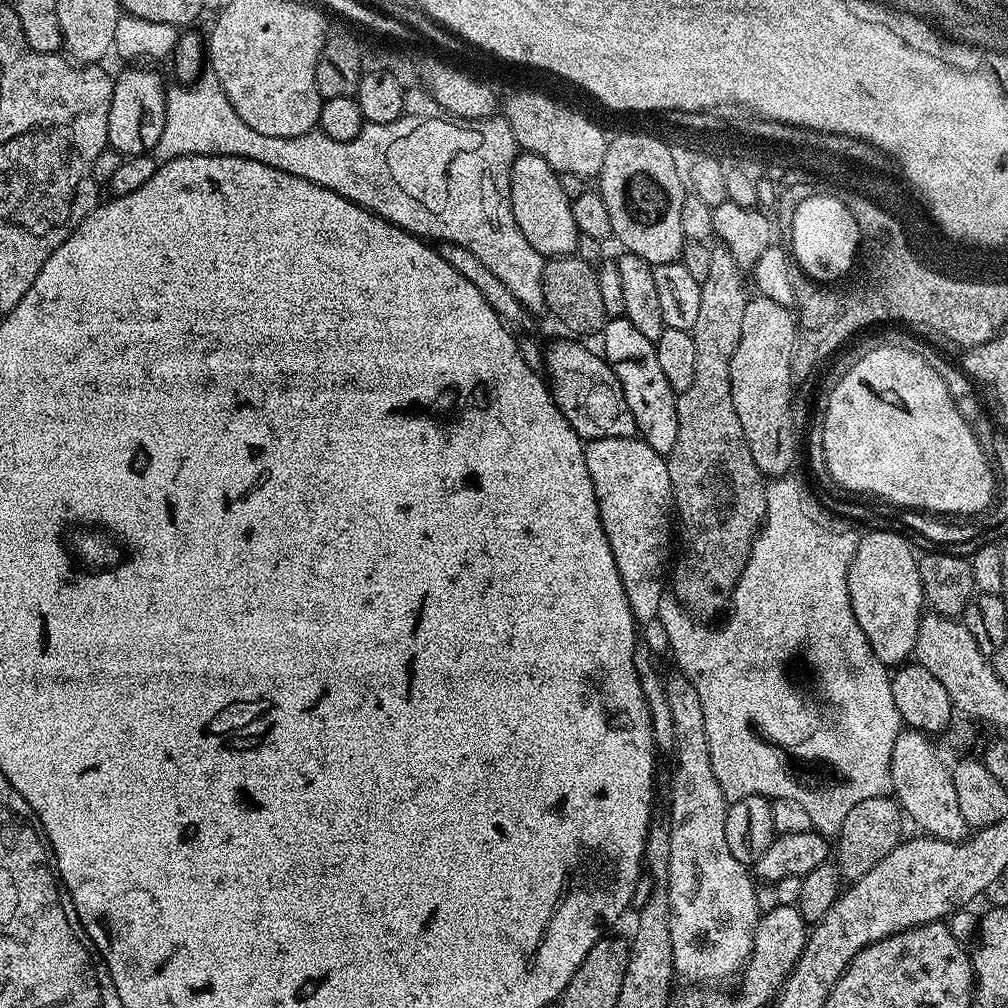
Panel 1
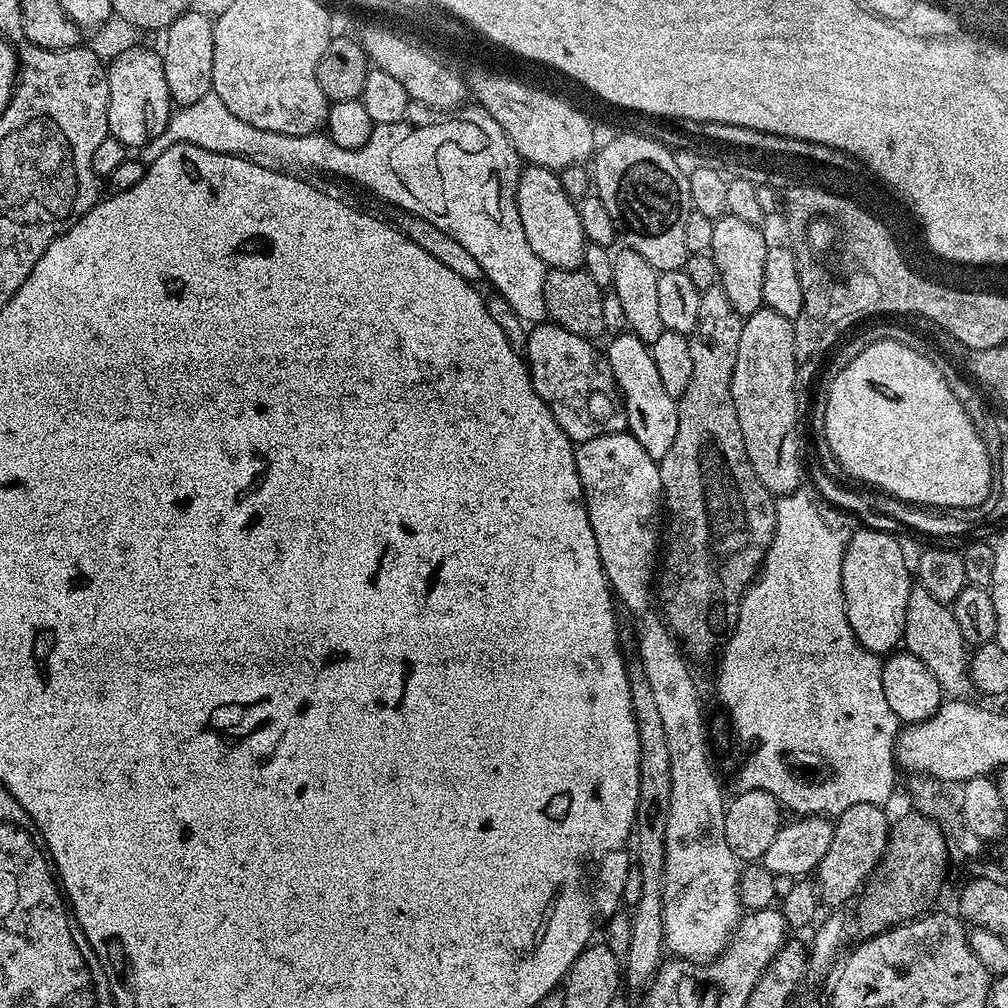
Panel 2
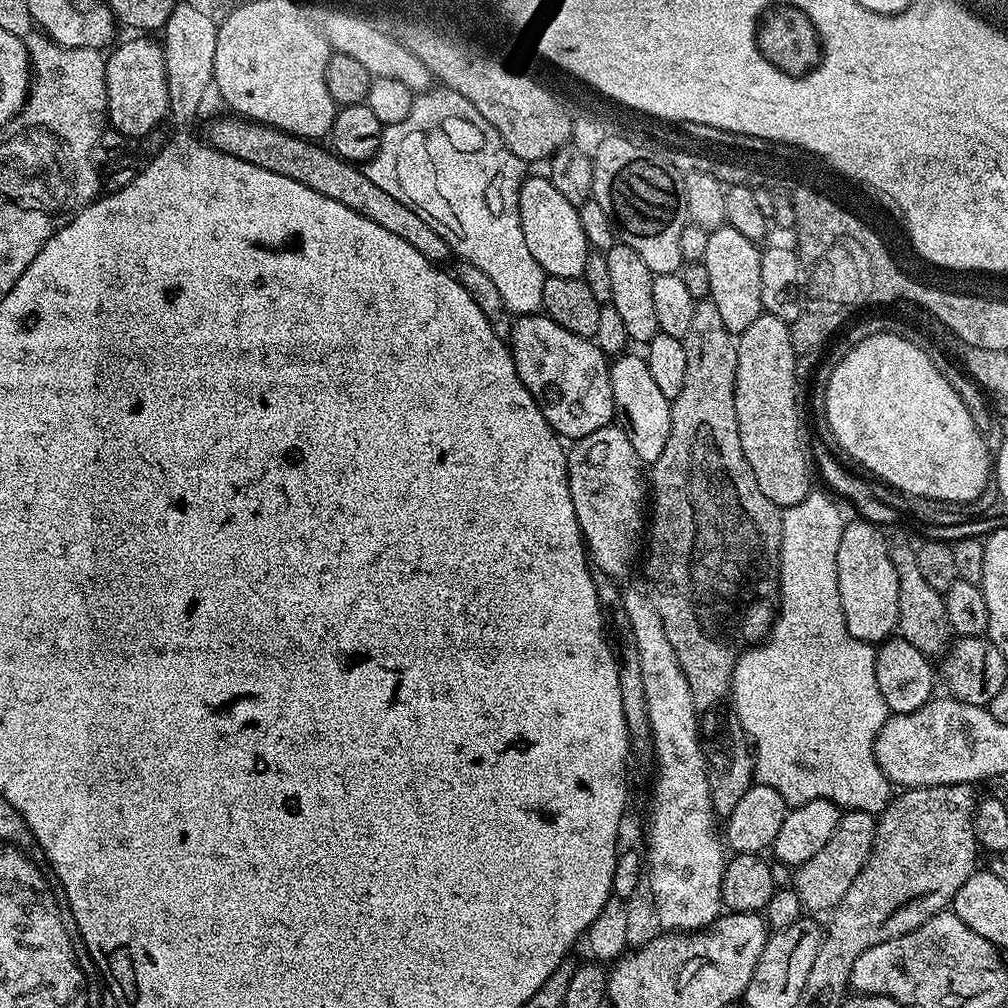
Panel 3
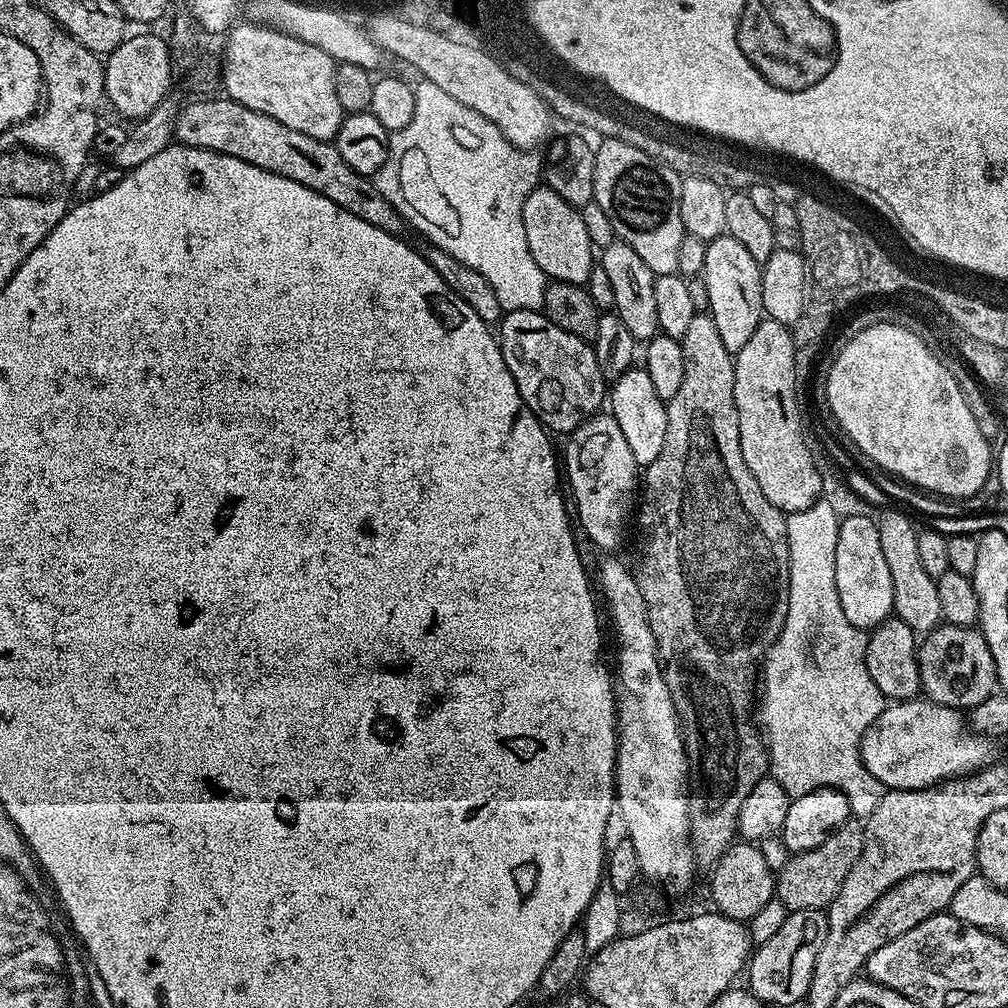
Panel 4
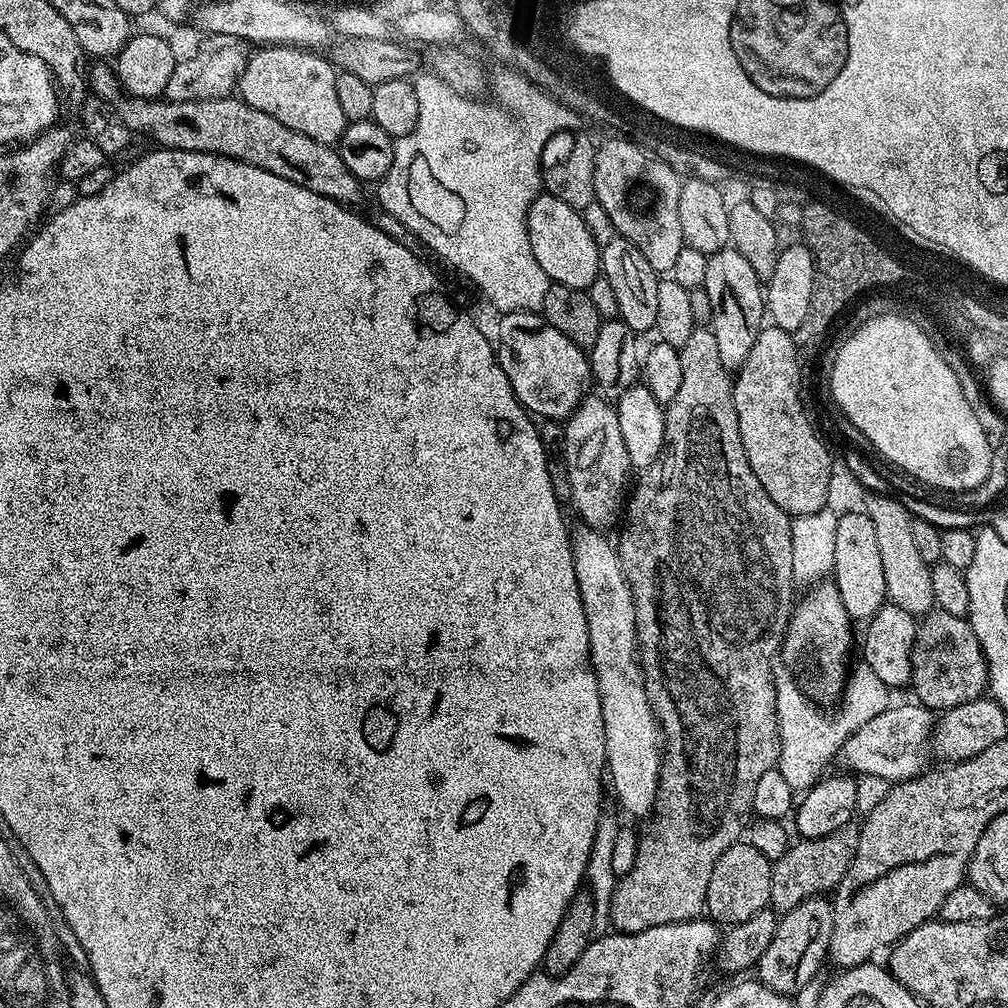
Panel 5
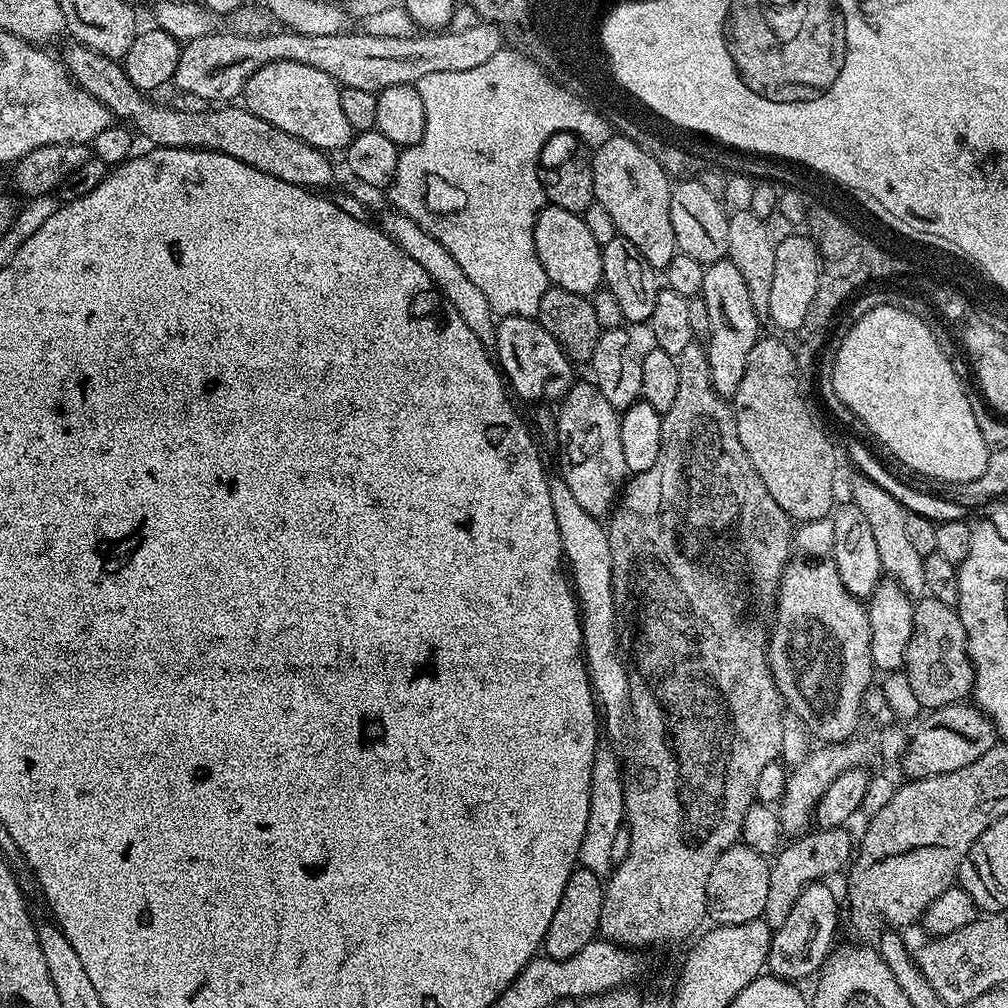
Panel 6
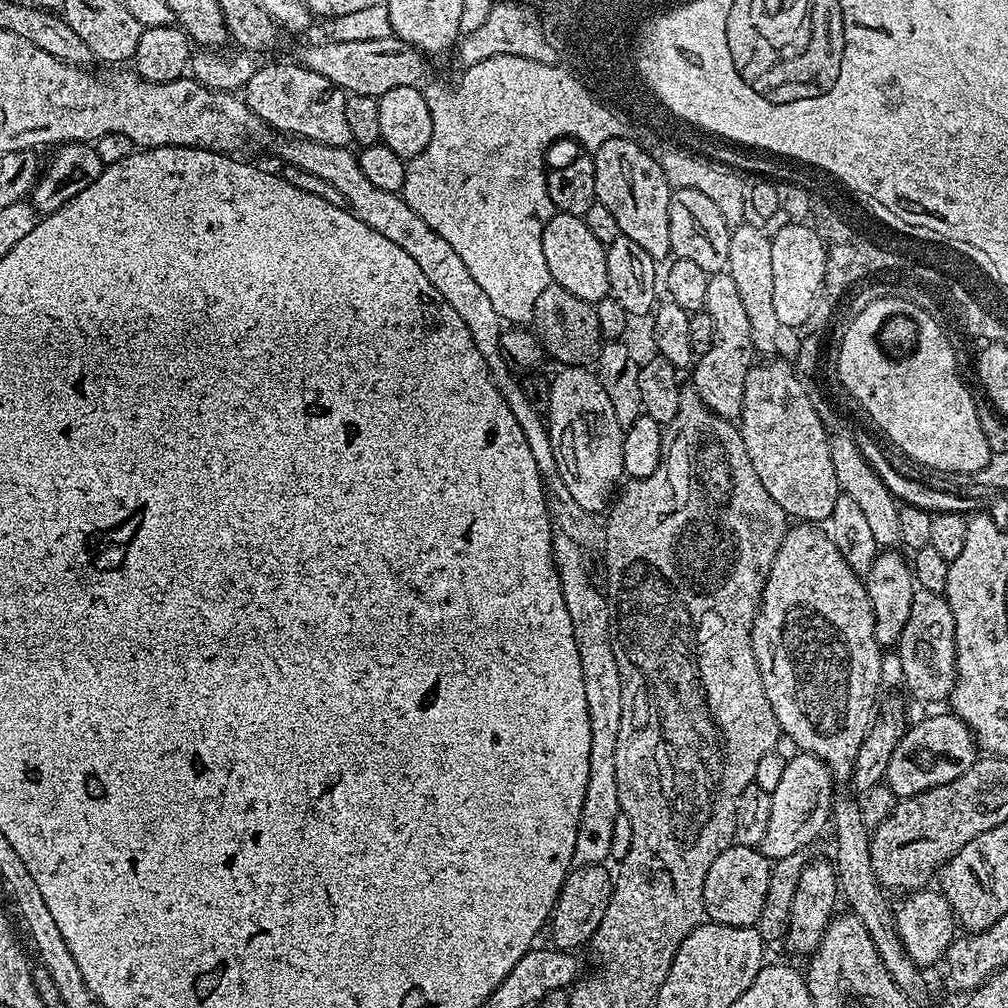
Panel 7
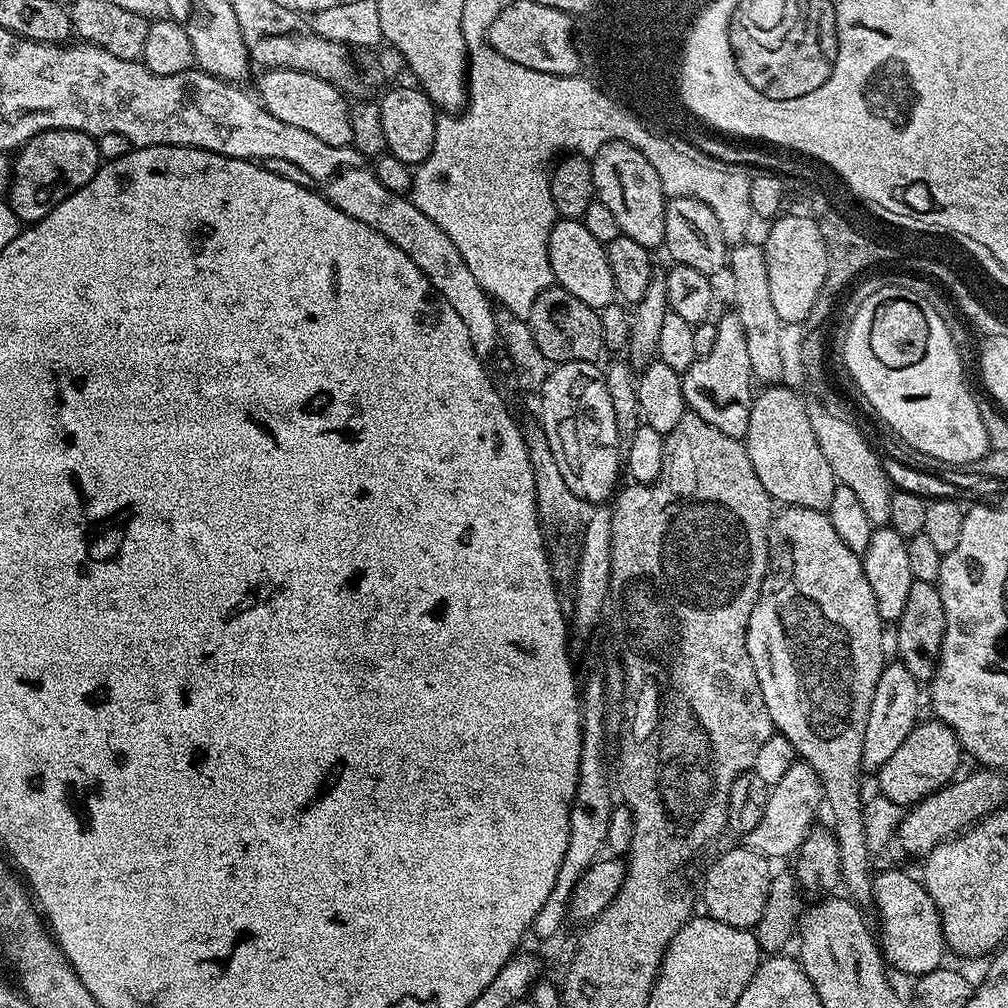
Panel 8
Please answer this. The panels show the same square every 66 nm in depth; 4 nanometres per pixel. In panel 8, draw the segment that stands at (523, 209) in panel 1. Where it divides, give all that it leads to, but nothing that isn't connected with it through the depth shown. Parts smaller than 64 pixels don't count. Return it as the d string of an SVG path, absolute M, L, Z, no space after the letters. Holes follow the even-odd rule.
M557 219L548 239L548 261L552 267L553 281L559 287L570 290L574 298L586 302L586 306L599 310L617 299L614 274L610 274L610 262L605 245L590 235L583 219Z

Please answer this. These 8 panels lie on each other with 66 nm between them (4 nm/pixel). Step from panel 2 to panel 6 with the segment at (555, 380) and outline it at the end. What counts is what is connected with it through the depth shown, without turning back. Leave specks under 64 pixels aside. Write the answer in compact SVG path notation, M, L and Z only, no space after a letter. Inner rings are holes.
M506 316L495 327L496 360L511 391L527 402L539 401L546 386L556 378L564 378L570 372L572 362L567 352L540 322L529 316Z

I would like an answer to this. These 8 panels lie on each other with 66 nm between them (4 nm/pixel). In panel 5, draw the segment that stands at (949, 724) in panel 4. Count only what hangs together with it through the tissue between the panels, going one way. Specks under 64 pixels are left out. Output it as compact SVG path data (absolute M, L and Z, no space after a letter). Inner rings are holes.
M919 702L889 706L882 714L870 718L840 747L839 759L845 760L851 771L866 776L877 776L889 782L912 780L929 767L930 741L934 727L933 709Z

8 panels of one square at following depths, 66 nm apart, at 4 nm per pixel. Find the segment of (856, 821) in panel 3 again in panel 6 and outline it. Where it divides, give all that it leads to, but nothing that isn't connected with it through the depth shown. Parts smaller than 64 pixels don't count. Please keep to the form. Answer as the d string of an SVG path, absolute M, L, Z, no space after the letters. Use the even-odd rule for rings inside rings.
M847 827L812 830L807 834L797 835L793 844L785 843L775 853L770 864L770 890L766 894L766 906L762 917L773 930L781 928L786 922L794 902L798 902L798 894L802 894L807 884L827 881L827 876L845 871L846 865L854 856L854 836L852 840L848 831Z

